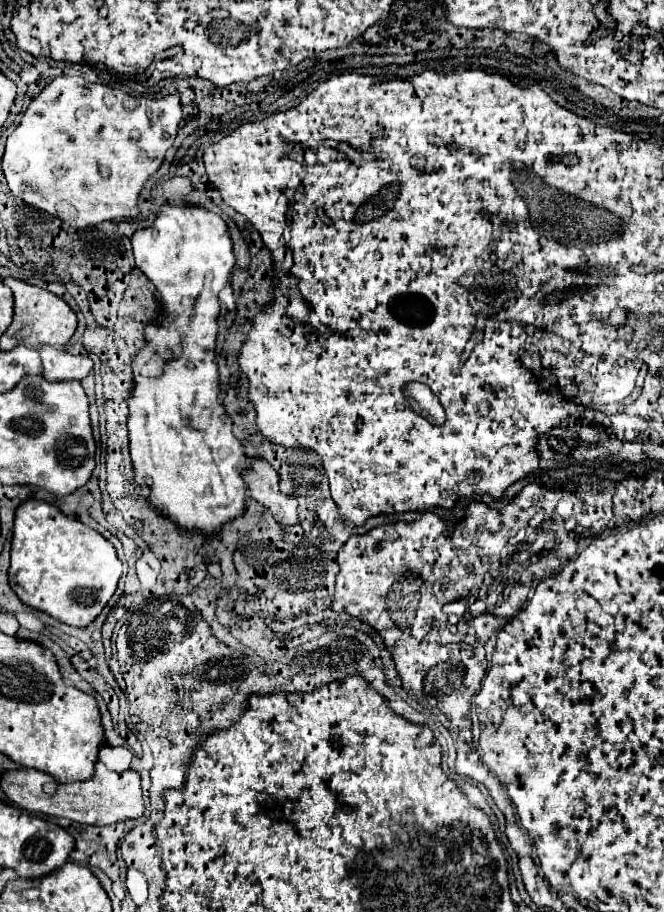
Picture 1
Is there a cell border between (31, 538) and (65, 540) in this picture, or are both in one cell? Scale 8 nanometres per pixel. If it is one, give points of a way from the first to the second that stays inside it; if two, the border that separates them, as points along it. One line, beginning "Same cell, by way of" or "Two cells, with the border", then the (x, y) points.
Same cell, by way of (45, 527)

